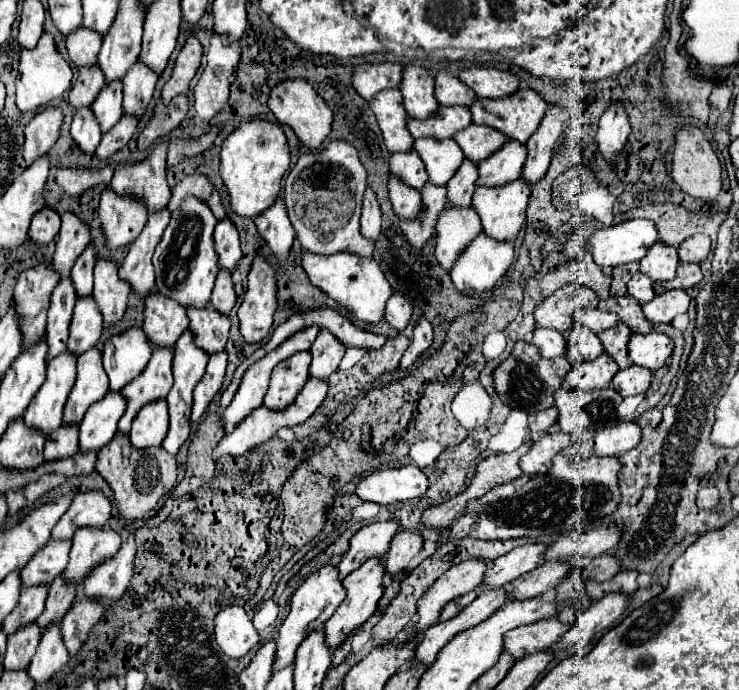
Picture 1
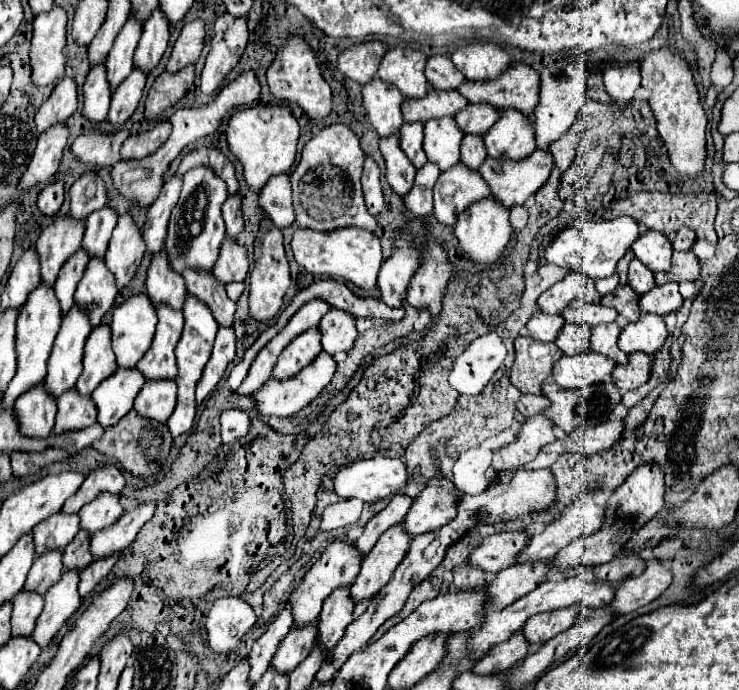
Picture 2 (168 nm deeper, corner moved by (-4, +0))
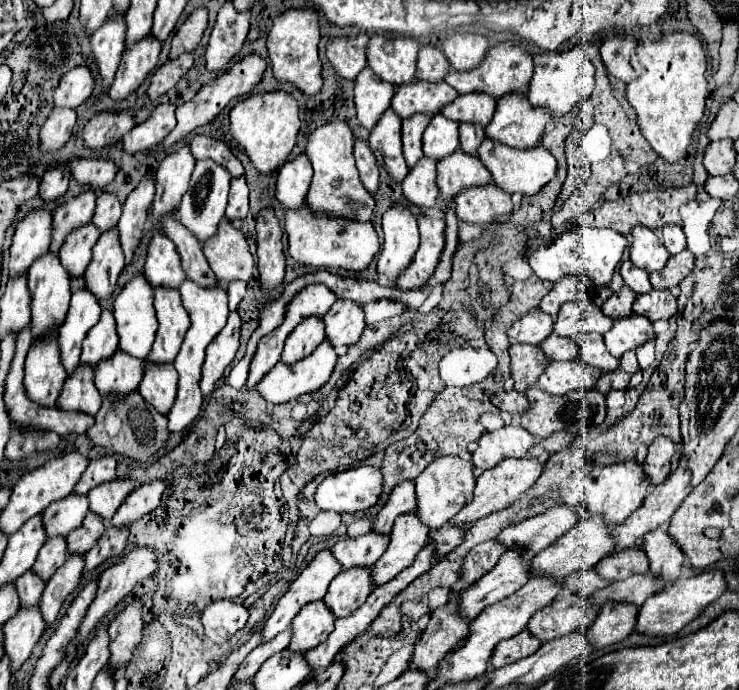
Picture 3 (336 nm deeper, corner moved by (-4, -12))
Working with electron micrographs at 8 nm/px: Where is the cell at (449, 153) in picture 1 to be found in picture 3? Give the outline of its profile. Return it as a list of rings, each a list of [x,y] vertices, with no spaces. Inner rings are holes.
[[[442,114],[434,116],[422,136],[424,154],[442,160],[458,148],[458,124],[454,120],[446,120]]]

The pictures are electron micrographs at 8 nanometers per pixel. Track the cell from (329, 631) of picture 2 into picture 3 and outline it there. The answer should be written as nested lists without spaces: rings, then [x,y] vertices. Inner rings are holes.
[[[348,568],[332,580],[324,600],[332,608],[336,618],[350,616],[358,606],[366,602],[366,598],[374,590],[370,570],[372,568]]]

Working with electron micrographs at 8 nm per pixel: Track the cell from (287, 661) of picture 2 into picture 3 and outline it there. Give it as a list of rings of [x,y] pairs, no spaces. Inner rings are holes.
[[[314,600],[298,612],[298,616],[292,622],[294,634],[290,642],[292,652],[308,652],[310,648],[316,648],[322,644],[322,640],[328,638],[328,634],[334,630],[334,612],[326,608],[324,600]]]

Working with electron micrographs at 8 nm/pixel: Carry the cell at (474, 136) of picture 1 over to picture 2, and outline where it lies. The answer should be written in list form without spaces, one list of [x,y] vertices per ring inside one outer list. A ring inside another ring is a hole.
[[[470,104],[462,112],[458,112],[454,120],[464,134],[484,136],[500,120],[500,112],[486,104]]]

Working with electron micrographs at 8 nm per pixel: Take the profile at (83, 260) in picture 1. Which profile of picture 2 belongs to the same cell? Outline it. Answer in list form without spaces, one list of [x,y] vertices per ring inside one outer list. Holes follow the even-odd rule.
[[[102,208],[98,212],[92,212],[88,218],[90,220],[86,220],[82,248],[86,248],[90,258],[104,258],[104,252],[108,248],[108,240],[118,222],[118,216],[110,208]]]

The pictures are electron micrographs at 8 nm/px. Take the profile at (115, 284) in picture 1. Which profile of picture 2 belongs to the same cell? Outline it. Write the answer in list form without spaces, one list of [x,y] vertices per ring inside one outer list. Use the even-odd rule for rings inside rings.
[[[132,216],[118,218],[106,250],[106,268],[110,268],[110,272],[114,274],[118,290],[124,290],[128,286],[136,268],[140,266],[144,252],[146,246],[140,230],[132,222]]]

